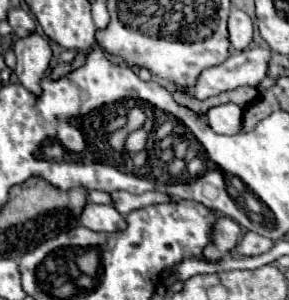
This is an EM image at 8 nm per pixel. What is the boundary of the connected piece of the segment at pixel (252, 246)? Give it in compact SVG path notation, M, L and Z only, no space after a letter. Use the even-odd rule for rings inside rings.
M245 232L235 250L241 256L257 256L257 254L267 252L271 246L273 246L273 242L269 238L261 236L261 234L255 234L255 232Z

